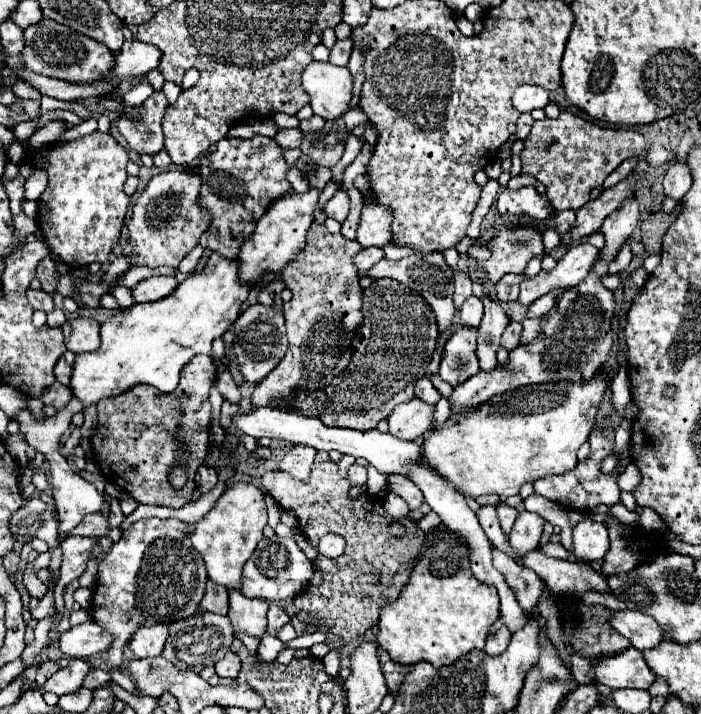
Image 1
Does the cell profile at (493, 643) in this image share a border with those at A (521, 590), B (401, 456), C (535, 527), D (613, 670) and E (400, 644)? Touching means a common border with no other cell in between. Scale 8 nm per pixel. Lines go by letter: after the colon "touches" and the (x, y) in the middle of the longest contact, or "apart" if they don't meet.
A: apart
B: touches (505, 626)
C: apart
D: apart
E: touches (489, 632)

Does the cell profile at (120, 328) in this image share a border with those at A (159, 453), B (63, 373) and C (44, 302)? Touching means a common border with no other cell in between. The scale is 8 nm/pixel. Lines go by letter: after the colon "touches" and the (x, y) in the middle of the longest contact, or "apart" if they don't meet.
A: touches (154, 386)
B: touches (72, 370)
C: apart

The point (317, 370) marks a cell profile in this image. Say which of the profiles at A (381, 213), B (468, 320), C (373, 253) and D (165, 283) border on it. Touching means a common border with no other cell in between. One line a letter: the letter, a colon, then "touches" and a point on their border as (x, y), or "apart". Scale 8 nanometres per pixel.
A: touches (359, 243)
B: apart
C: touches (354, 261)
D: apart

